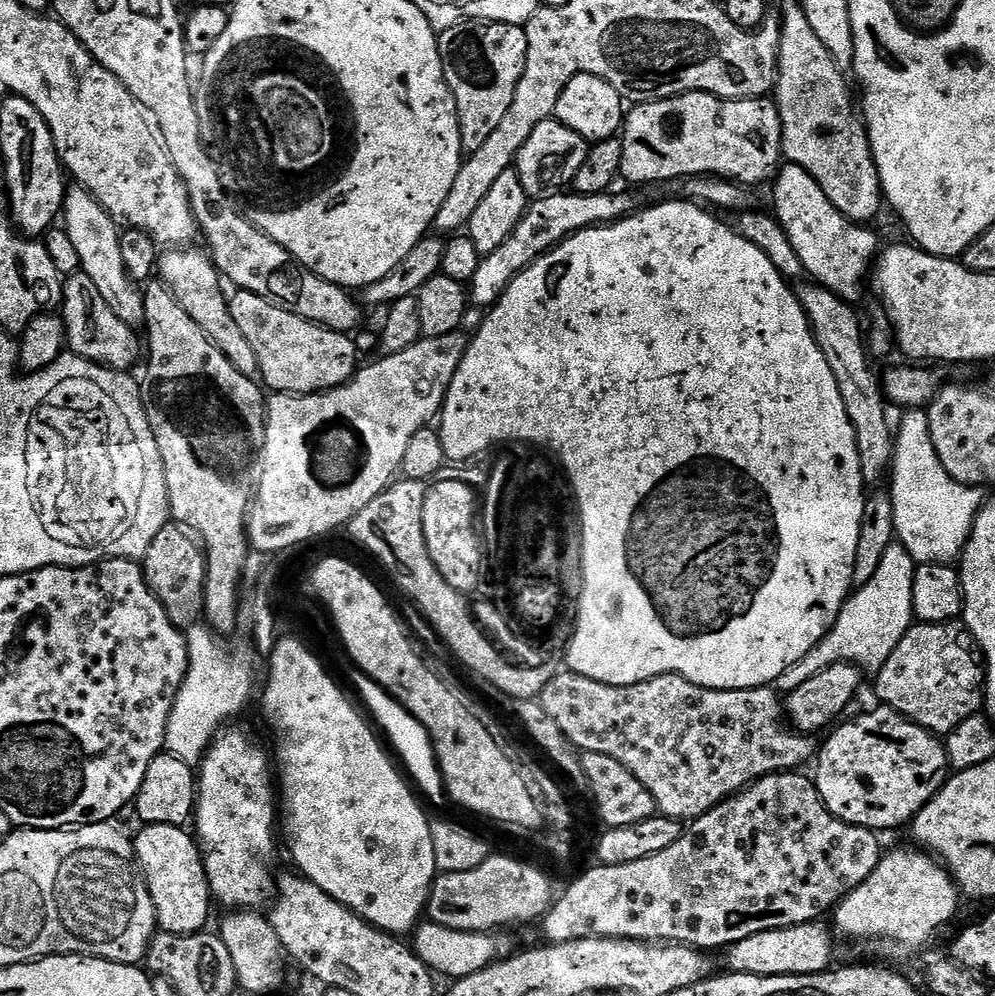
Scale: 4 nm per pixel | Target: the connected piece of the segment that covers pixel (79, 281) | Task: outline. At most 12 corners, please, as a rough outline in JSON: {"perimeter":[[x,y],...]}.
{"perimeter":[[82,270],[64,280],[71,355],[132,370],[137,329]]}

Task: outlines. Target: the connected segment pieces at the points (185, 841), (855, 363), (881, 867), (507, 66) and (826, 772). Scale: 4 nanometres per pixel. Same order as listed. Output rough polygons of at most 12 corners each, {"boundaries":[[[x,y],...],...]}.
{"boundaries":[[[144,824],[136,862],[159,931],[209,927],[204,853],[178,824]],[[815,282],[800,305],[854,426],[865,485],[892,467],[894,428],[860,316]],[[885,851],[836,905],[838,932],[930,943],[955,918],[956,881],[935,855]],[[518,24],[439,33],[460,147],[498,130],[526,70]],[[876,706],[814,779],[830,814],[905,827],[950,775],[933,733]]]}

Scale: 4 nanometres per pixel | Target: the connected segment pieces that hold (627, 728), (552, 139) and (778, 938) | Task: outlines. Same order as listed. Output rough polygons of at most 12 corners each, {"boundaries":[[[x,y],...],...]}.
{"boundaries":[[[564,670],[538,702],[696,820],[818,752],[768,686]],[[538,122],[514,167],[530,198],[567,189],[589,141]],[[824,922],[728,945],[727,971],[813,976],[833,967]]]}

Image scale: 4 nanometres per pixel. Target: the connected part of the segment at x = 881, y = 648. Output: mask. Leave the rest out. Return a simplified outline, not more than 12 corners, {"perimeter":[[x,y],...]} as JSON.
{"perimeter":[[886,546],[814,650],[777,678],[787,694],[851,662],[886,666],[914,623],[915,558]]}

